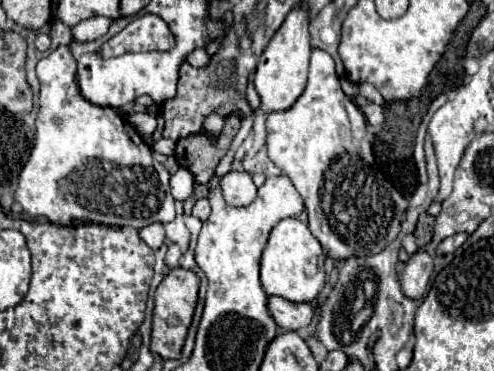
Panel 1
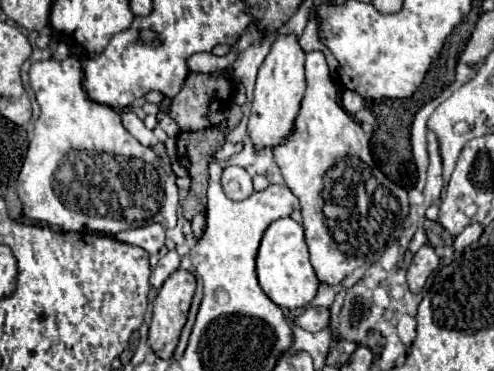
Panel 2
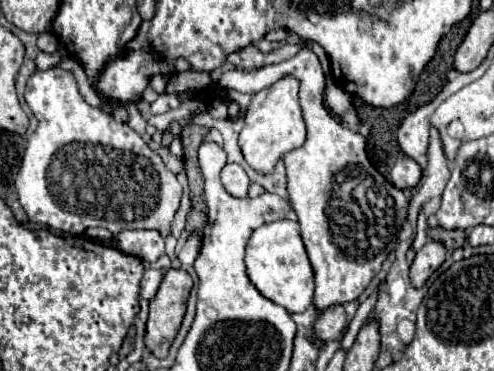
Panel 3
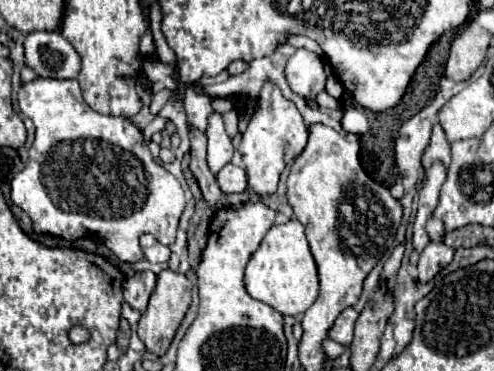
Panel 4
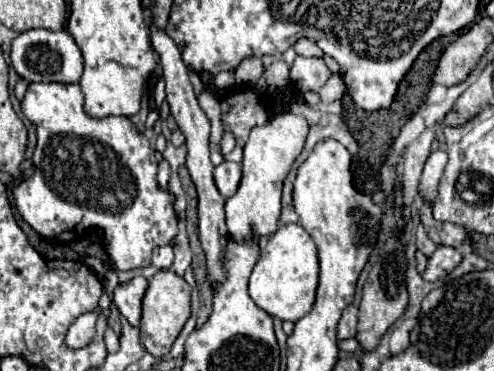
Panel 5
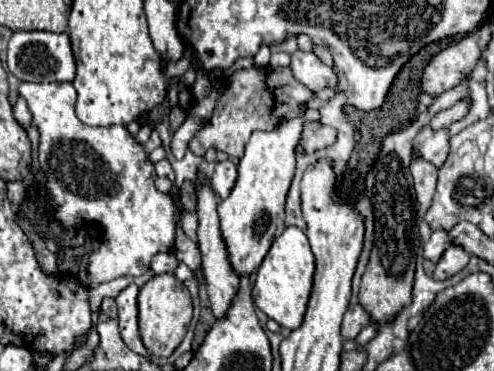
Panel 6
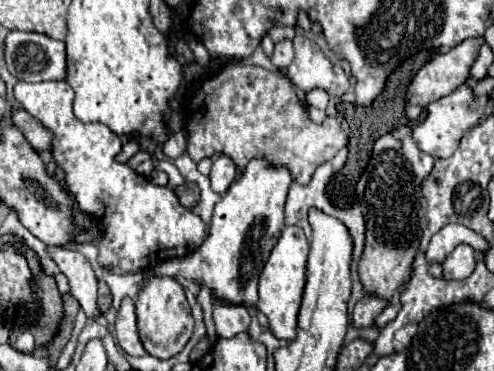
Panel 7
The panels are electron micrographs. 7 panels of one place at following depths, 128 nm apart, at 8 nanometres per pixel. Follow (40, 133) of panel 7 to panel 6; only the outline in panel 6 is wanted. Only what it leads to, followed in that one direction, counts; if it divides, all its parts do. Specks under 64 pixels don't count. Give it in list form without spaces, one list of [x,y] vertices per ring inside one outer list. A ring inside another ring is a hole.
[[[18,96],[18,102],[14,104],[14,116],[16,116],[16,120],[18,120],[22,126],[32,124],[32,114],[30,114],[30,110],[28,110],[28,106],[26,106],[26,100],[24,100],[22,96]]]

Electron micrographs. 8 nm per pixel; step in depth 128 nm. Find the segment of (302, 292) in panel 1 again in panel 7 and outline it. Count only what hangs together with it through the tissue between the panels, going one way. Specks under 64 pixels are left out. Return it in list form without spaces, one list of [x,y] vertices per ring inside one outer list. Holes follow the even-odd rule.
[[[286,226],[282,230],[280,240],[270,252],[268,262],[264,264],[264,270],[260,274],[258,282],[258,310],[264,312],[270,320],[270,330],[274,336],[282,340],[294,340],[296,338],[296,318],[302,302],[302,292],[306,284],[306,260],[308,260],[308,240],[298,226]]]

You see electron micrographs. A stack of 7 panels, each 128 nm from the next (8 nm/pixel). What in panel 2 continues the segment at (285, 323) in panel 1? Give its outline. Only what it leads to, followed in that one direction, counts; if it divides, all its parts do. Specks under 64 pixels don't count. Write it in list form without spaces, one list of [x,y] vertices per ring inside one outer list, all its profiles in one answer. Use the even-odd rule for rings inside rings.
[[[308,306],[302,314],[294,316],[292,322],[294,322],[296,326],[308,330],[308,332],[318,332],[318,330],[322,330],[322,328],[326,326],[328,316],[330,316],[330,314],[328,314],[326,308],[312,308],[312,306]]]

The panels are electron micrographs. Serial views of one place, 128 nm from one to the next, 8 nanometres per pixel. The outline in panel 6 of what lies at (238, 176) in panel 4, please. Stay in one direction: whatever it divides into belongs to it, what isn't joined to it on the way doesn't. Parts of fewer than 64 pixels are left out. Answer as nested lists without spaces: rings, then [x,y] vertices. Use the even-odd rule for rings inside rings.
[[[222,160],[222,162],[216,164],[216,170],[214,170],[212,178],[210,178],[210,184],[212,184],[214,192],[216,192],[222,200],[224,200],[224,198],[230,194],[230,190],[234,188],[236,176],[238,176],[238,166],[236,166],[236,162],[232,162],[232,160]]]

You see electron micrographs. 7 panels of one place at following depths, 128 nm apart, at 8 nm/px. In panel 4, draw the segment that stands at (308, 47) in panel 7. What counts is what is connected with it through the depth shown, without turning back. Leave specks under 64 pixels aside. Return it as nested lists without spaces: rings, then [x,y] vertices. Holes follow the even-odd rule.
[[[296,50],[286,62],[284,76],[292,88],[302,98],[316,98],[316,92],[324,90],[326,74],[322,60],[308,50]]]

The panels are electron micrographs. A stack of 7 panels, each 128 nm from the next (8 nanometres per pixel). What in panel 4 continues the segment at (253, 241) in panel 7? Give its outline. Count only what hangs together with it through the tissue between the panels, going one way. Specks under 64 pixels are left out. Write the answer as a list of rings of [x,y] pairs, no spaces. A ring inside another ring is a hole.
[[[264,84],[264,88],[260,90],[258,108],[250,116],[248,128],[242,134],[242,140],[238,146],[238,152],[242,154],[242,160],[246,164],[250,190],[258,196],[276,192],[278,178],[280,178],[286,162],[292,162],[304,150],[306,142],[308,142],[308,128],[304,124],[302,114],[298,112],[298,108],[282,96],[278,86]],[[144,234],[140,238],[140,248],[144,252],[144,258],[152,264],[162,264],[162,262],[168,262],[168,258],[170,258],[170,248],[160,244],[154,236]]]

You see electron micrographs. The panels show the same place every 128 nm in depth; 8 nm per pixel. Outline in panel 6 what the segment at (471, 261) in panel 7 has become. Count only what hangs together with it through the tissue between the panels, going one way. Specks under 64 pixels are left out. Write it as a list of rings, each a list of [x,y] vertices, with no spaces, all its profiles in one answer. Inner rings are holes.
[[[448,246],[442,254],[442,258],[436,262],[436,268],[434,268],[434,274],[432,278],[434,280],[446,280],[450,276],[454,276],[456,272],[460,272],[470,260],[470,254],[460,248],[460,246]]]

